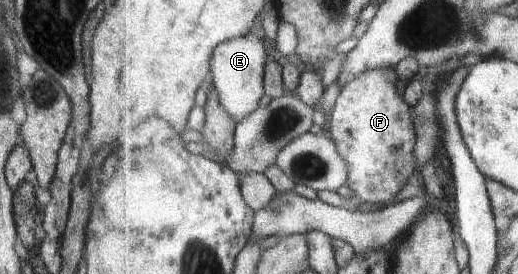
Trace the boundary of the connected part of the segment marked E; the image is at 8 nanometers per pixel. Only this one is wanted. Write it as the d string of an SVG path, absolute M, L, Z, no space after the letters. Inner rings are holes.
M250 33L243 38L221 43L214 54L214 66L212 67L212 78L214 88L221 94L221 102L233 118L239 123L249 118L261 106L261 98L265 96L266 89L266 66L267 50L262 38Z

